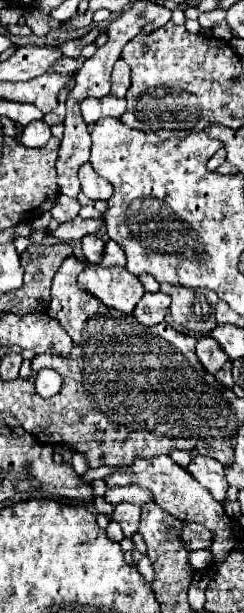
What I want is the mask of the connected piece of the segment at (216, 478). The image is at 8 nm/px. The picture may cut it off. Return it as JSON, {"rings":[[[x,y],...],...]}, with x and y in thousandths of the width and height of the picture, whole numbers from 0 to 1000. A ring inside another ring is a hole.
{"rings":[[[795,744],[762,763],[844,799],[861,799],[861,806],[885,816],[918,816],[926,812],[926,796],[934,786],[918,780],[918,760],[877,750],[877,747],[836,747],[836,744]]]}

